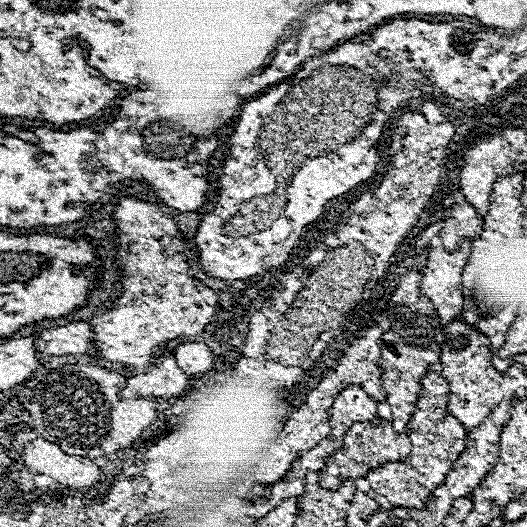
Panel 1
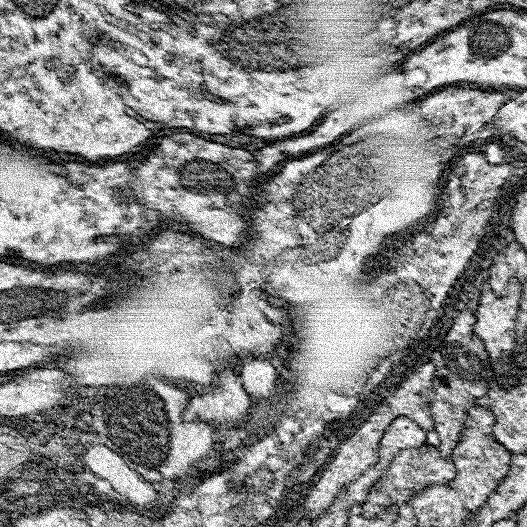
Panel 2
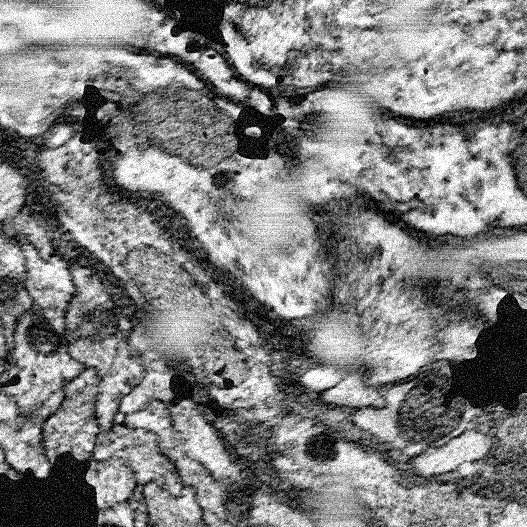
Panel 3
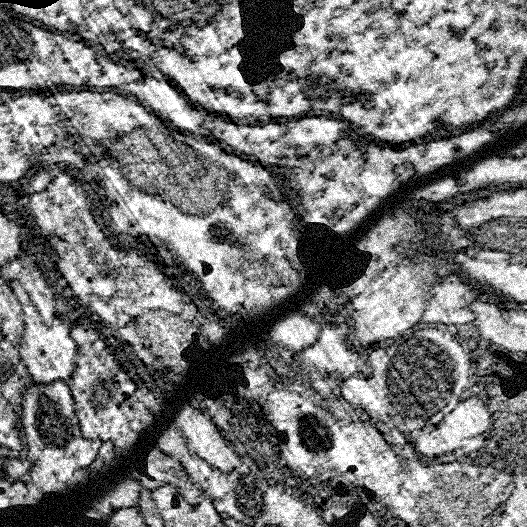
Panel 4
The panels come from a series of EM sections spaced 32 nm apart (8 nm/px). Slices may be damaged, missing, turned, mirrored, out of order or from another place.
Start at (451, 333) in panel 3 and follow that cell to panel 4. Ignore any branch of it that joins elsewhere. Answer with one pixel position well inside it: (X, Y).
(452, 305)

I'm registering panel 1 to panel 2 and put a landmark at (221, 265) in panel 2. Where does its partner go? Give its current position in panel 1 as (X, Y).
(176, 232)

